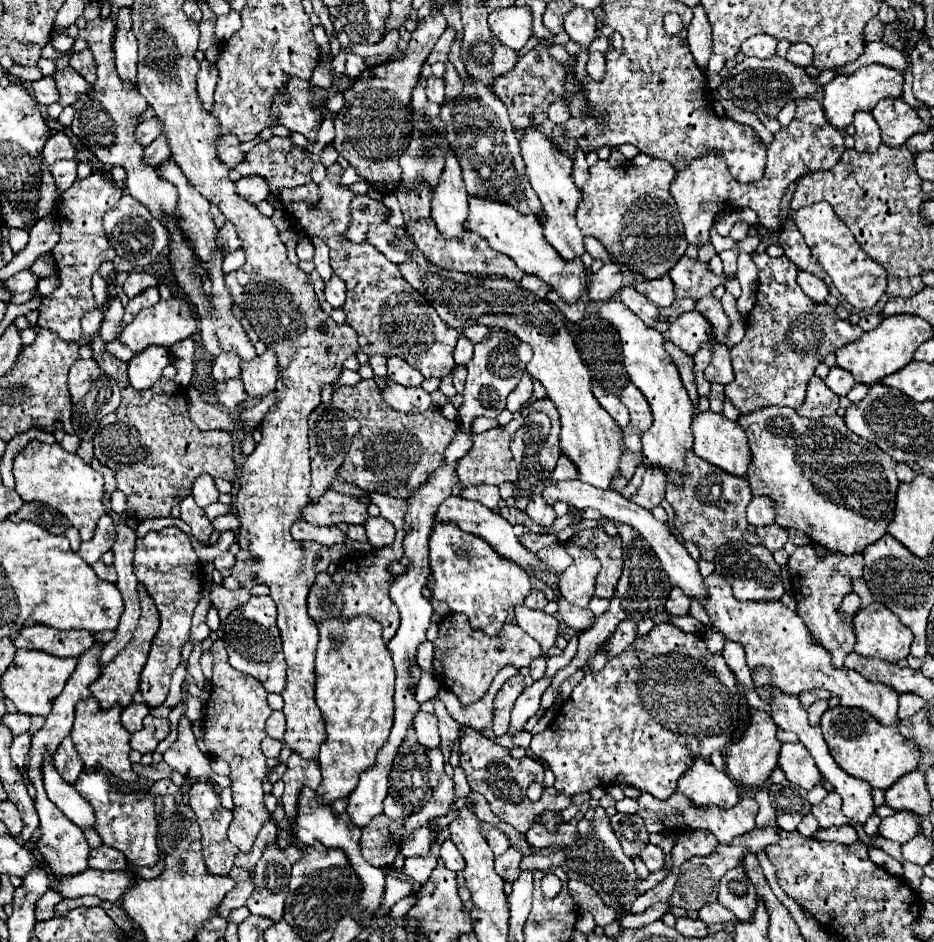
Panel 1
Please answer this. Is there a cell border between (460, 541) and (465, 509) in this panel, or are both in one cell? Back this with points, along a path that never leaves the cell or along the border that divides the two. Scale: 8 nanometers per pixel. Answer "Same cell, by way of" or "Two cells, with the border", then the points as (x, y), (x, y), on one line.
Two cells, with the border (436, 523), (442, 521), (453, 522), (461, 530), (479, 536), (502, 559), (518, 564), (518, 567), (524, 568), (531, 575)

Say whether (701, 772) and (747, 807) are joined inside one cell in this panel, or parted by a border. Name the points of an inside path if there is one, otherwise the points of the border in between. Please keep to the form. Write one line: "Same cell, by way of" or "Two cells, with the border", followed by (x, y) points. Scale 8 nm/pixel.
Two cells, with the border (677, 791), (688, 796), (689, 800), (702, 807), (724, 808), (734, 806), (740, 798)

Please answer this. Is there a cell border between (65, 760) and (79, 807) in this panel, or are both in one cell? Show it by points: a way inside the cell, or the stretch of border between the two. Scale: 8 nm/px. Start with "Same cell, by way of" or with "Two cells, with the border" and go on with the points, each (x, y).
Two cells, with the border (53, 760), (54, 767), (57, 769), (57, 772), (59, 772), (59, 774), (61, 775), (61, 778), (65, 780), (66, 783), (74, 785)

